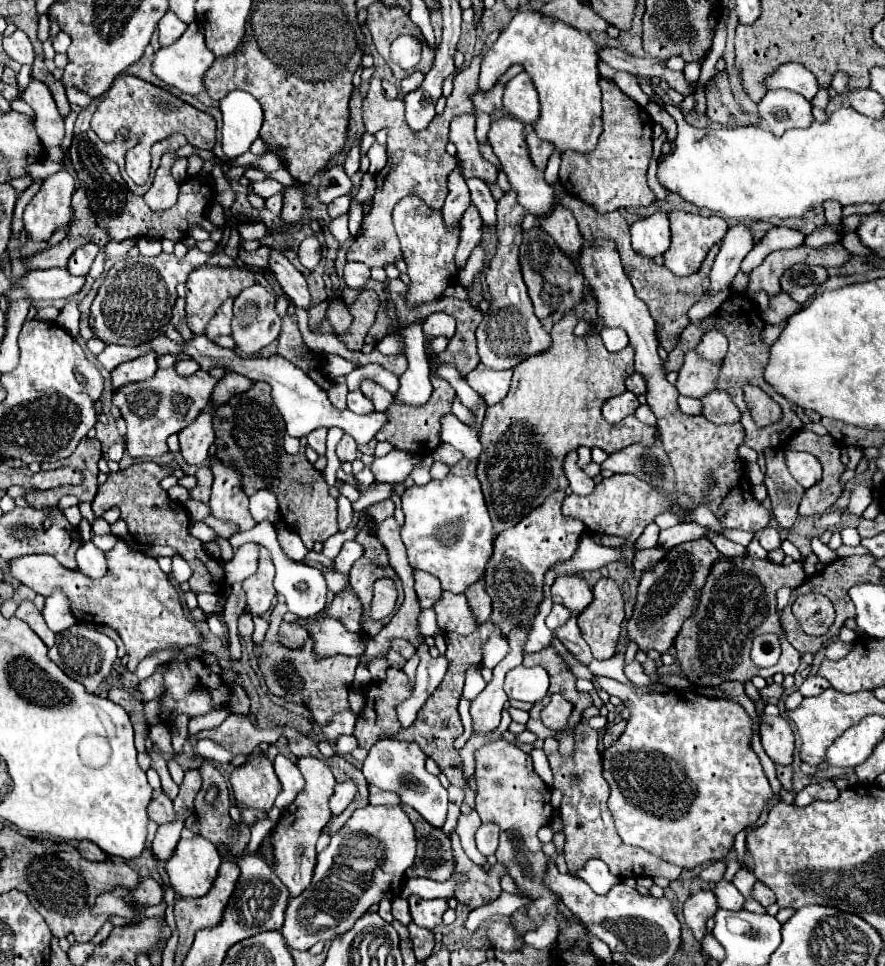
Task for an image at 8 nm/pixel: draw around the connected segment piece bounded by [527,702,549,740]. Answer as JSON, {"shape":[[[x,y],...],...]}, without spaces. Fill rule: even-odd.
{"shape":[[[537,702],[537,704],[533,704],[533,708],[529,710],[531,720],[527,722],[527,730],[529,730],[529,732],[533,732],[537,738],[545,740],[545,736],[549,736],[549,734],[547,734],[545,726],[543,726],[543,724],[541,724],[541,720],[539,720],[539,712],[541,712],[541,708],[543,708],[543,704],[541,704],[541,702]]]}

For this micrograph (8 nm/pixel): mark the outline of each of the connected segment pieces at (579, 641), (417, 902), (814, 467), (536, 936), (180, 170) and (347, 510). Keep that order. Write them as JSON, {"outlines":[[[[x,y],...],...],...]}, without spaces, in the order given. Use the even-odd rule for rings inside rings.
{"outlines":[[[[573,614],[567,624],[563,624],[563,628],[555,630],[555,636],[565,644],[565,648],[581,662],[581,664],[589,664],[591,662],[591,650],[587,646],[587,642],[581,638],[579,626],[577,626],[577,616]]],[[[409,896],[409,908],[411,908],[411,918],[417,926],[433,930],[441,924],[441,916],[447,910],[447,900],[443,898],[425,900],[421,896]]],[[[787,450],[785,452],[785,462],[787,462],[787,468],[789,468],[791,476],[803,488],[811,488],[813,484],[817,484],[821,480],[821,464],[809,452],[791,452],[791,450]]],[[[545,920],[541,928],[537,928],[537,930],[533,930],[533,932],[527,932],[527,934],[523,936],[523,940],[527,940],[527,944],[533,946],[535,950],[549,948],[549,946],[555,942],[555,936],[557,936],[555,926],[557,926],[555,920]]],[[[187,156],[185,158],[179,158],[175,164],[173,164],[173,168],[171,168],[171,174],[173,174],[173,178],[177,180],[177,182],[181,182],[181,180],[185,180],[185,176],[187,176]]],[[[339,496],[337,504],[339,504],[339,530],[345,530],[351,524],[353,508],[351,508],[351,502],[345,496]]]]}

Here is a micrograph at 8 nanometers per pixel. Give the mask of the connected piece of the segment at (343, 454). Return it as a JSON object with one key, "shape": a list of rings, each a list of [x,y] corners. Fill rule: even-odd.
{"shape":[[[345,434],[341,438],[341,442],[337,444],[337,456],[339,456],[339,460],[341,462],[345,462],[345,460],[353,462],[355,460],[355,454],[357,454],[357,442],[349,434]]]}

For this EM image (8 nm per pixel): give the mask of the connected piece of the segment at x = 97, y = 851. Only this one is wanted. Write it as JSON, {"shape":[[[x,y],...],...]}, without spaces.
{"shape":[[[89,840],[79,842],[77,850],[79,850],[79,854],[81,854],[85,860],[91,860],[91,862],[105,862],[105,860],[107,860],[107,854],[105,854],[97,844],[93,844],[93,842],[89,842]]]}

